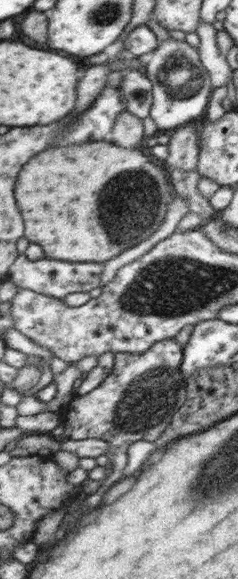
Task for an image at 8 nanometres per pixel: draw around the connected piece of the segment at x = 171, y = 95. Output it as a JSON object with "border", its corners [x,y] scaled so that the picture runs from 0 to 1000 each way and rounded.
{"border":[[[702,66],[668,71],[660,81],[613,100],[609,133],[639,150],[639,174],[626,202],[676,228],[735,225],[777,212],[861,207],[861,188],[895,157],[891,133],[874,117],[845,109],[840,88],[777,71]]]}

